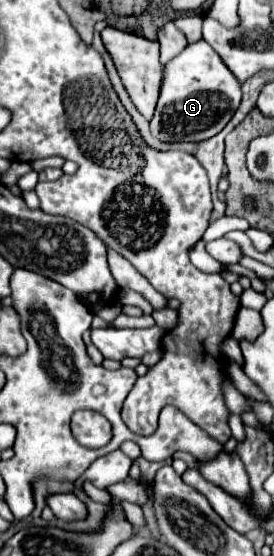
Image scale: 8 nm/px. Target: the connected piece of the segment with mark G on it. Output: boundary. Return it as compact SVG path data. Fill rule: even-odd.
M206 40L188 44L176 58L164 66L160 100L150 120L152 136L164 142L200 142L212 138L226 126L242 100L240 82L212 50Z

